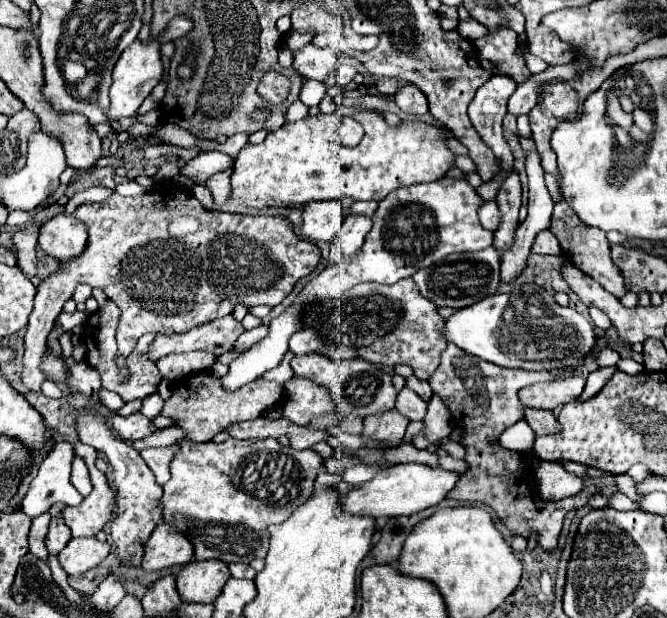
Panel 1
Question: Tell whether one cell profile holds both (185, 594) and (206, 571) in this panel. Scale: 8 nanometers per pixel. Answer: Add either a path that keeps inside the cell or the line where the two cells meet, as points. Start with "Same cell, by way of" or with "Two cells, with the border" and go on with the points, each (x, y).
Same cell, by way of (208, 575)

